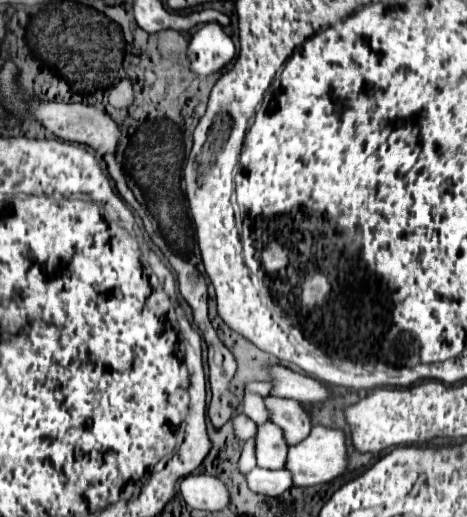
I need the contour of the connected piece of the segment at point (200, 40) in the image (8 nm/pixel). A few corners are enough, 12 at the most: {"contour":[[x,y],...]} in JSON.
{"contour":[[218,24],[190,38],[186,58],[194,74],[208,76],[236,54]]}

